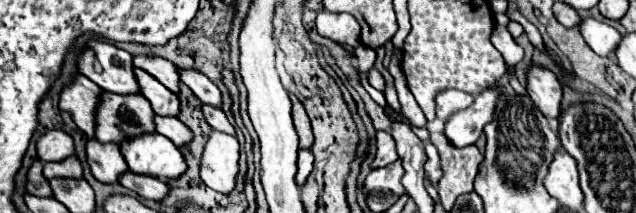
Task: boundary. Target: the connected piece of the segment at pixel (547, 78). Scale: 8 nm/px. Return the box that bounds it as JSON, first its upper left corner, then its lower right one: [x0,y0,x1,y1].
[527,67,563,119]

